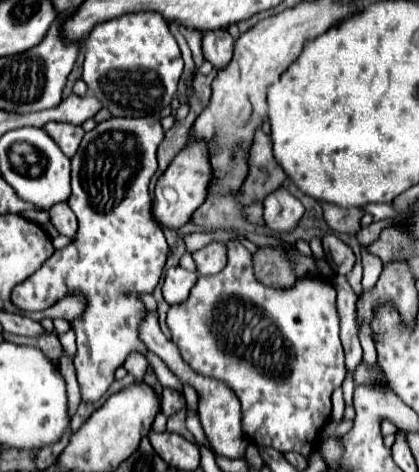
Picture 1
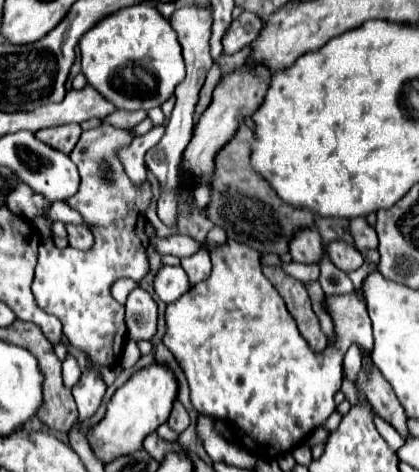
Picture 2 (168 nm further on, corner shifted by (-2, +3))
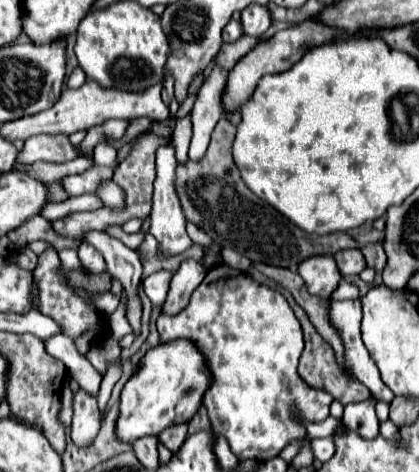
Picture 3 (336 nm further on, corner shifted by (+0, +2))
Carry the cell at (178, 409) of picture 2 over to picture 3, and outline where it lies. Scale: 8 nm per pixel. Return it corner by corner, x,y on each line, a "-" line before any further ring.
185,423
183,425
173,425
159,435
159,443
165,445
171,453
177,453
177,449
181,449
185,437
187,437
187,425

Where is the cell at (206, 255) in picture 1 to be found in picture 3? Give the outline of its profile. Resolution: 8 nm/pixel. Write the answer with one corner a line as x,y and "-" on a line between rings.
193,259
183,261
179,271
171,279
171,287
169,287
165,305
161,307
161,313
175,315
183,307
187,307
191,293
199,287
199,283
205,279
205,275
207,275
207,271
203,269
201,261
193,261

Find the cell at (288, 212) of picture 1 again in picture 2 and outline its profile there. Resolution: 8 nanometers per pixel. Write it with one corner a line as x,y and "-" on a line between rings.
303,228
303,232
295,232
295,240
289,244
289,254
295,262
317,262
323,256
323,242
315,228

